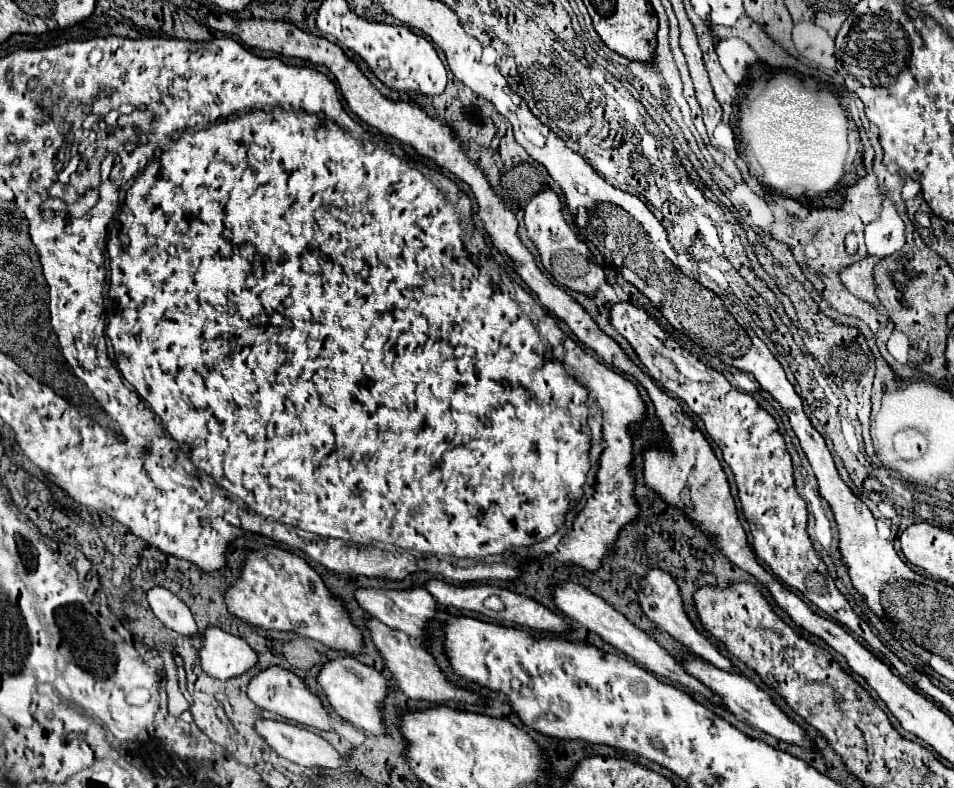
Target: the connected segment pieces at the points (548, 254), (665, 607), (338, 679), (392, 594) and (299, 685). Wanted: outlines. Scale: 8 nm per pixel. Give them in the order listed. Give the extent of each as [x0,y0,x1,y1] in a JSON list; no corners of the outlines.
[[524,189,604,297],[638,567,732,671],[316,655,388,735],[354,587,436,637],[248,665,330,731]]

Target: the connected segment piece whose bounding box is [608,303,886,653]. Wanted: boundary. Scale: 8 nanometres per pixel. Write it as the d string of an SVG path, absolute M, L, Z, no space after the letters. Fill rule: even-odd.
M616 303L610 307L608 319L610 325L634 347L642 365L648 369L648 375L672 395L682 397L684 403L704 421L708 435L722 449L722 455L730 457L728 465L734 469L740 505L750 523L756 556L774 571L782 583L798 589L810 603L824 609L826 615L852 629L870 647L884 653L886 647L878 641L868 623L858 619L850 603L840 595L834 581L828 577L822 559L814 551L812 541L808 539L806 503L794 489L792 461L774 417L766 413L750 395L736 391L722 373L708 369L694 355L682 349L646 311L634 307L632 303Z

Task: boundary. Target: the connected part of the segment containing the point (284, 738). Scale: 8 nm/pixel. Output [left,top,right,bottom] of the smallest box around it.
[254,719,340,769]

